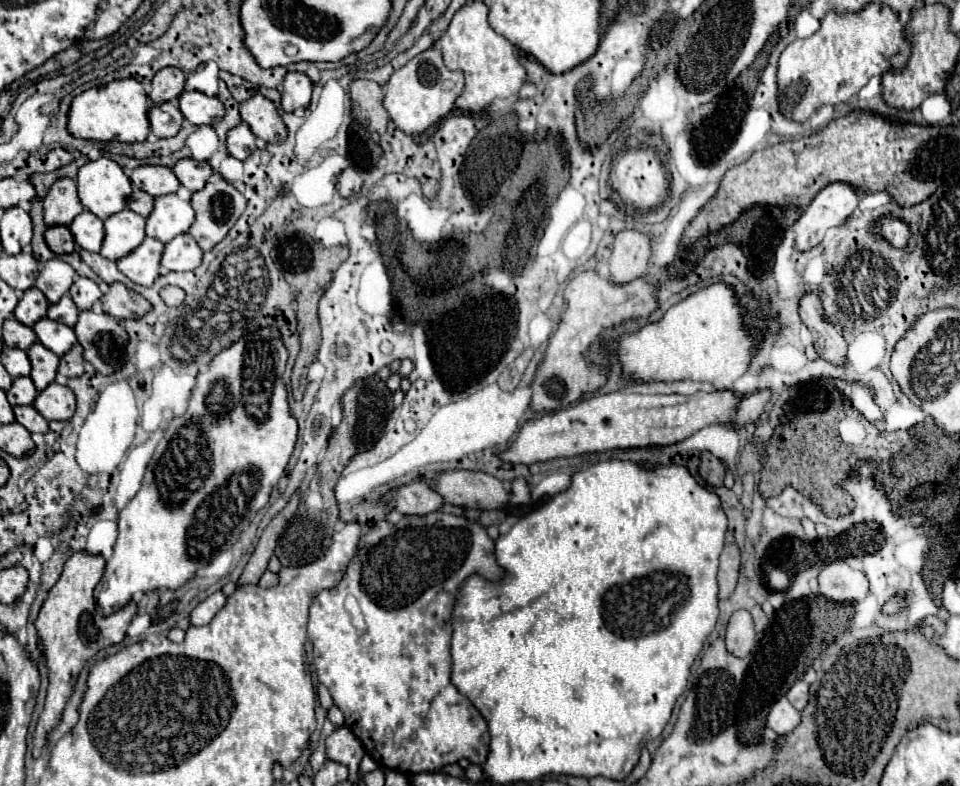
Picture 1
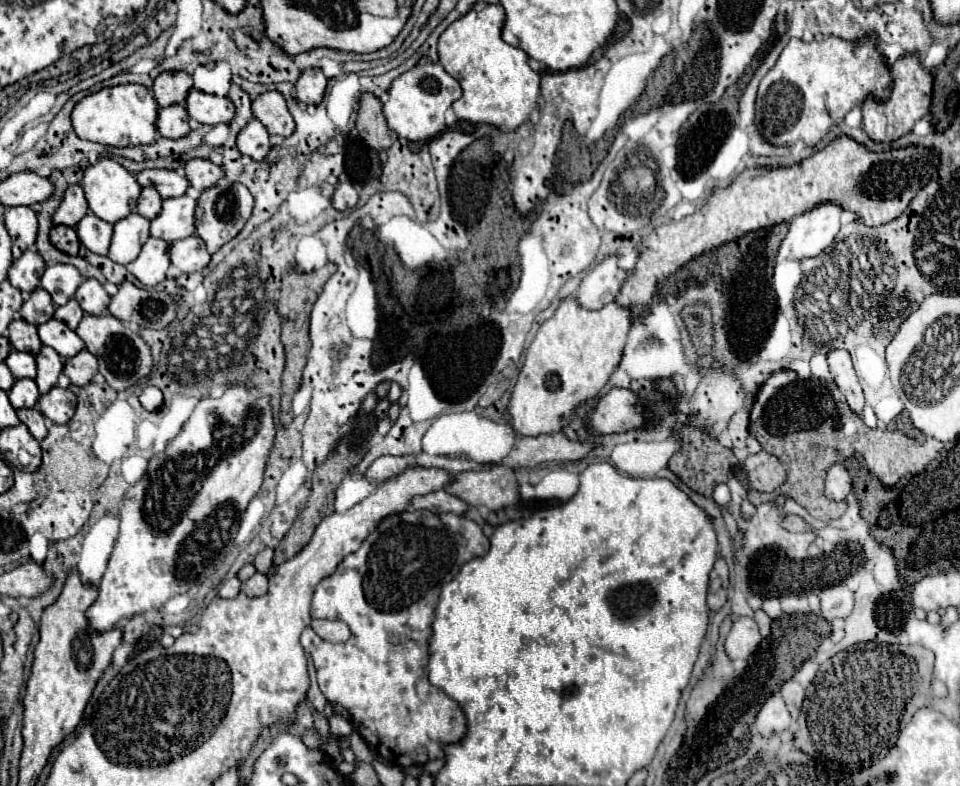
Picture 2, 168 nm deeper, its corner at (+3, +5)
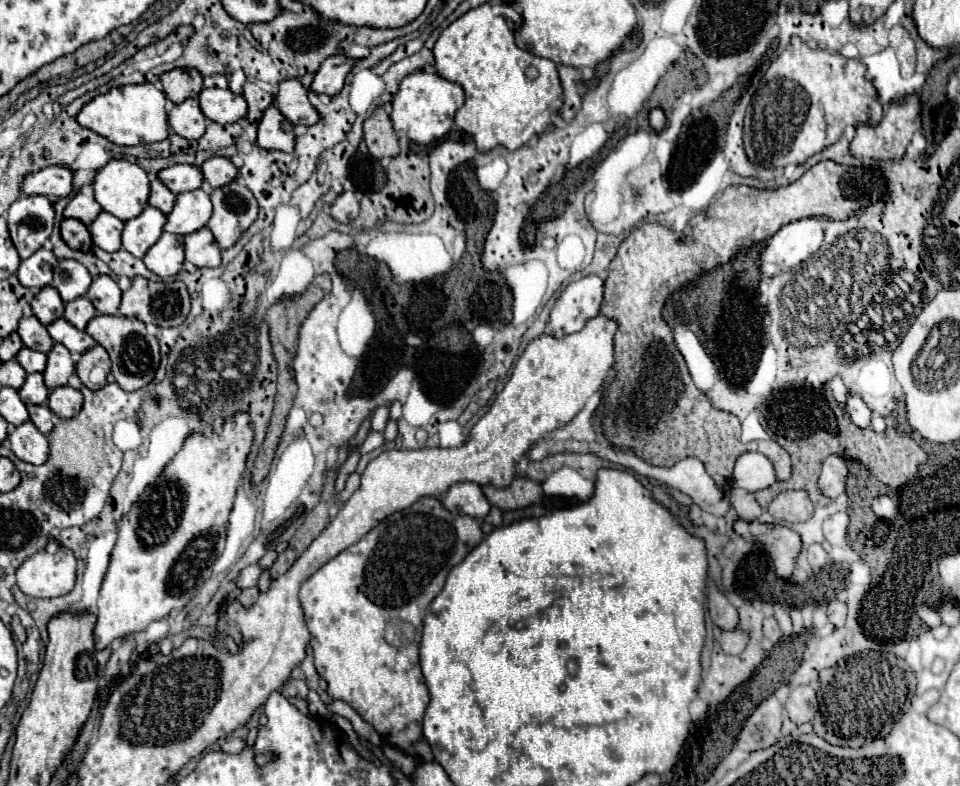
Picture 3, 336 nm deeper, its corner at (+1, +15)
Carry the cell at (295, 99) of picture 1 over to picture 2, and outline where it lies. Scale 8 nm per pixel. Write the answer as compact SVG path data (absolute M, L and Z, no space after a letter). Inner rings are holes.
M309 68L301 74L301 78L295 84L297 100L303 104L319 104L325 96L327 78L323 76L321 68Z

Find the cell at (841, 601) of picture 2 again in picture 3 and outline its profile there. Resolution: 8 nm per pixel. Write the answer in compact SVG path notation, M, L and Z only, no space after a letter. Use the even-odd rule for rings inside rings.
M839 598L831 600L827 604L827 616L829 616L829 620L835 626L843 626L845 624L845 618L847 618L847 604L843 600L839 600Z

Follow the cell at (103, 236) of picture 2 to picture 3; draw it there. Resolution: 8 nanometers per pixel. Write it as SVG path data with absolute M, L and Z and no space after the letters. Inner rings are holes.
M99 212L99 216L89 224L93 244L105 252L115 252L121 248L121 230L123 220L115 218L109 212Z

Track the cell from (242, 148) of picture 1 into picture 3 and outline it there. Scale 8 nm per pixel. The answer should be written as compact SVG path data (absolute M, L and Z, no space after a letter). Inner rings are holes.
M269 106L257 126L257 146L265 150L291 152L295 140L291 128L293 126L281 116L279 110L275 106Z

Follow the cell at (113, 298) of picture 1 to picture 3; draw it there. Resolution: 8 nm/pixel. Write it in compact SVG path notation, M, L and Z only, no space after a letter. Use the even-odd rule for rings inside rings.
M133 278L129 290L123 292L121 298L121 306L119 306L119 314L127 316L127 318L137 318L145 324L157 324L157 326L179 326L185 322L187 314L189 314L189 294L187 294L187 286L181 280L159 280L159 282L151 282L147 278Z

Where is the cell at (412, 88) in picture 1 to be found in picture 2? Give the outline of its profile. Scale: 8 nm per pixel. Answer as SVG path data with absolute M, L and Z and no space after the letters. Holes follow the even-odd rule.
M417 64L413 70L393 80L387 96L389 100L383 104L383 114L387 118L389 130L397 132L401 138L419 142L435 138L447 130L445 112L455 100L461 98L461 86L453 76L443 70L441 64Z

